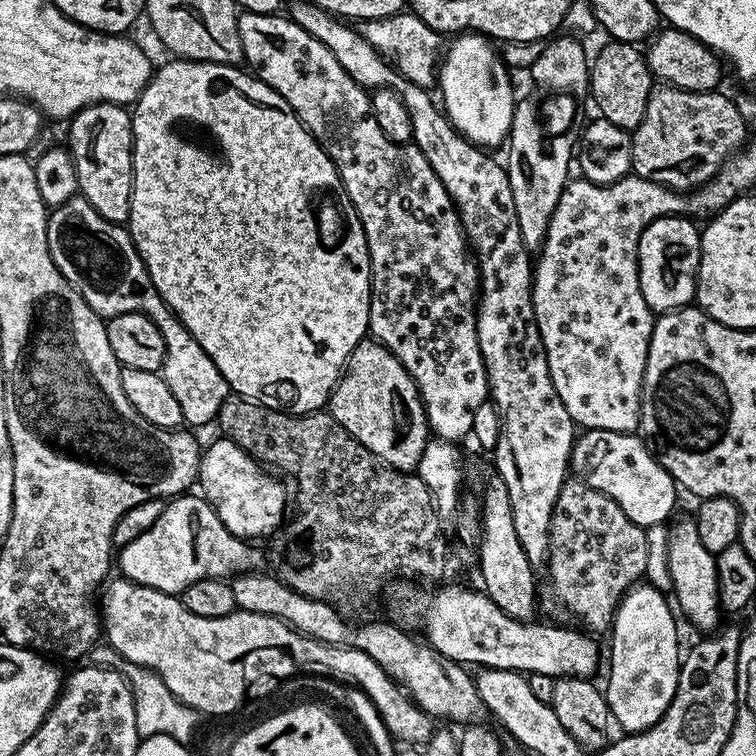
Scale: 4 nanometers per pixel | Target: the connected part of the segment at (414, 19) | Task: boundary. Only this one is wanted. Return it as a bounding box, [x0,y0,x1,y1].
[358,10,442,90]

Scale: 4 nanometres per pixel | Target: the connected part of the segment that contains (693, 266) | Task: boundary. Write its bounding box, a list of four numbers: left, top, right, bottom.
[639,216,700,315]

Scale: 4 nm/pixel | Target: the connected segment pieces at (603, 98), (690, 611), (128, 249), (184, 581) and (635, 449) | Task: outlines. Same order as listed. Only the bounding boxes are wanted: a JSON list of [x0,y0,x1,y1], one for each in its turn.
[[590,40,654,133],[668,518,722,634],[48,194,230,426],[118,494,265,596],[570,428,676,530]]

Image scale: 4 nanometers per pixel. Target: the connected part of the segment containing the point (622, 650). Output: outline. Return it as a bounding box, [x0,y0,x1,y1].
[606,582,682,734]

